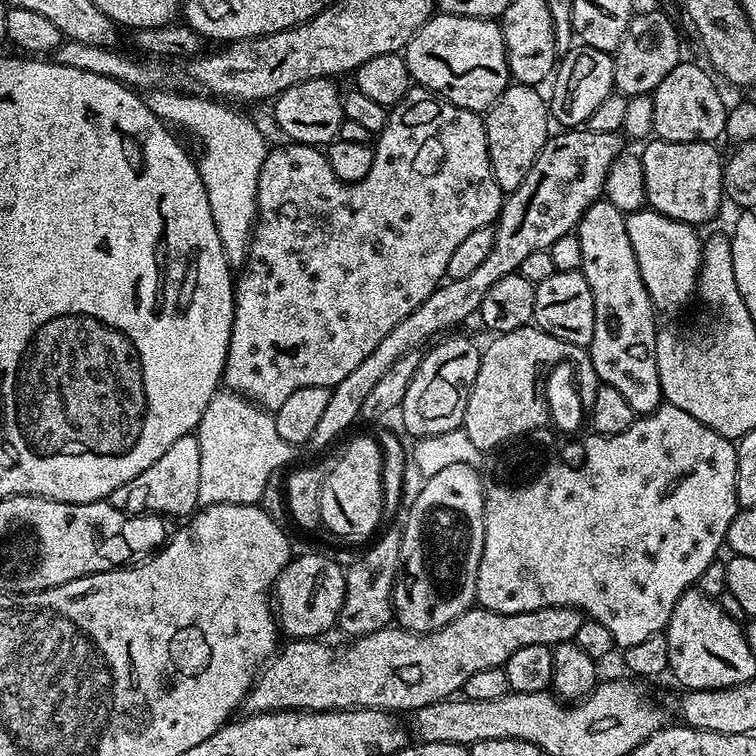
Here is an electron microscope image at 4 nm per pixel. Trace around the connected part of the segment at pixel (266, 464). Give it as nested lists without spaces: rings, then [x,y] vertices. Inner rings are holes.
[[[218,390],[210,398],[210,406],[202,414],[200,424],[194,433],[200,453],[202,467],[198,481],[198,498],[200,504],[259,504],[266,482],[274,470],[284,468],[294,452],[293,445],[288,444],[278,434],[276,417],[259,404],[241,396],[238,392]]]

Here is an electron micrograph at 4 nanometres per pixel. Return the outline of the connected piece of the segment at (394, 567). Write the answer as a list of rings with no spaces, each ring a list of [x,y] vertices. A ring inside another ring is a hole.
[[[388,532],[373,548],[368,548],[344,573],[344,601],[338,628],[348,638],[369,636],[393,623],[392,591],[400,572],[400,533]]]

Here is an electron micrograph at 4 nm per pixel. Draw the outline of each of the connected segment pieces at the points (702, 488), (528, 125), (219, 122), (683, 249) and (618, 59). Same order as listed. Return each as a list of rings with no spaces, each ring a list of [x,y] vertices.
[[[667,402],[653,412],[633,419],[629,428],[622,434],[597,436],[588,434],[588,460],[584,468],[572,472],[572,468],[552,468],[544,480],[528,484],[491,484],[484,490],[484,545],[482,558],[478,566],[476,583],[476,604],[491,612],[518,614],[550,606],[567,606],[578,608],[589,620],[602,622],[610,634],[614,634],[616,648],[623,650],[635,646],[650,638],[650,634],[664,632],[668,627],[674,606],[684,592],[689,591],[699,581],[706,566],[717,563],[716,556],[725,547],[730,530],[730,522],[736,517],[736,444],[727,440],[722,434],[702,426],[698,418],[690,418],[686,410]]]
[[[509,83],[496,103],[488,109],[484,120],[490,166],[500,191],[507,194],[522,186],[522,178],[530,174],[530,166],[538,158],[550,135],[550,104],[540,97],[541,89],[530,84]]]
[[[152,90],[144,96],[146,106],[150,106],[150,110],[158,119],[169,122],[177,129],[185,128],[200,143],[200,156],[198,152],[200,177],[206,186],[206,198],[210,202],[210,214],[214,217],[214,226],[218,226],[218,238],[222,238],[222,250],[226,254],[229,265],[243,265],[248,255],[248,242],[252,225],[256,222],[258,174],[262,170],[262,162],[268,157],[269,141],[264,141],[264,136],[260,133],[259,126],[250,117],[243,116],[240,112],[235,112],[232,109],[235,107],[229,106],[219,99],[209,98],[204,94],[187,96],[184,92],[160,91]]]
[[[653,210],[629,212],[624,217],[626,234],[630,234],[630,246],[634,246],[634,258],[638,258],[638,270],[642,274],[642,282],[652,299],[652,307],[657,313],[676,312],[687,306],[698,292],[700,278],[700,263],[704,260],[704,245],[702,236],[690,224],[683,224],[674,218],[666,217]]]
[[[644,12],[633,15],[630,26],[614,53],[614,88],[622,96],[646,96],[682,62],[680,32],[664,12]]]

